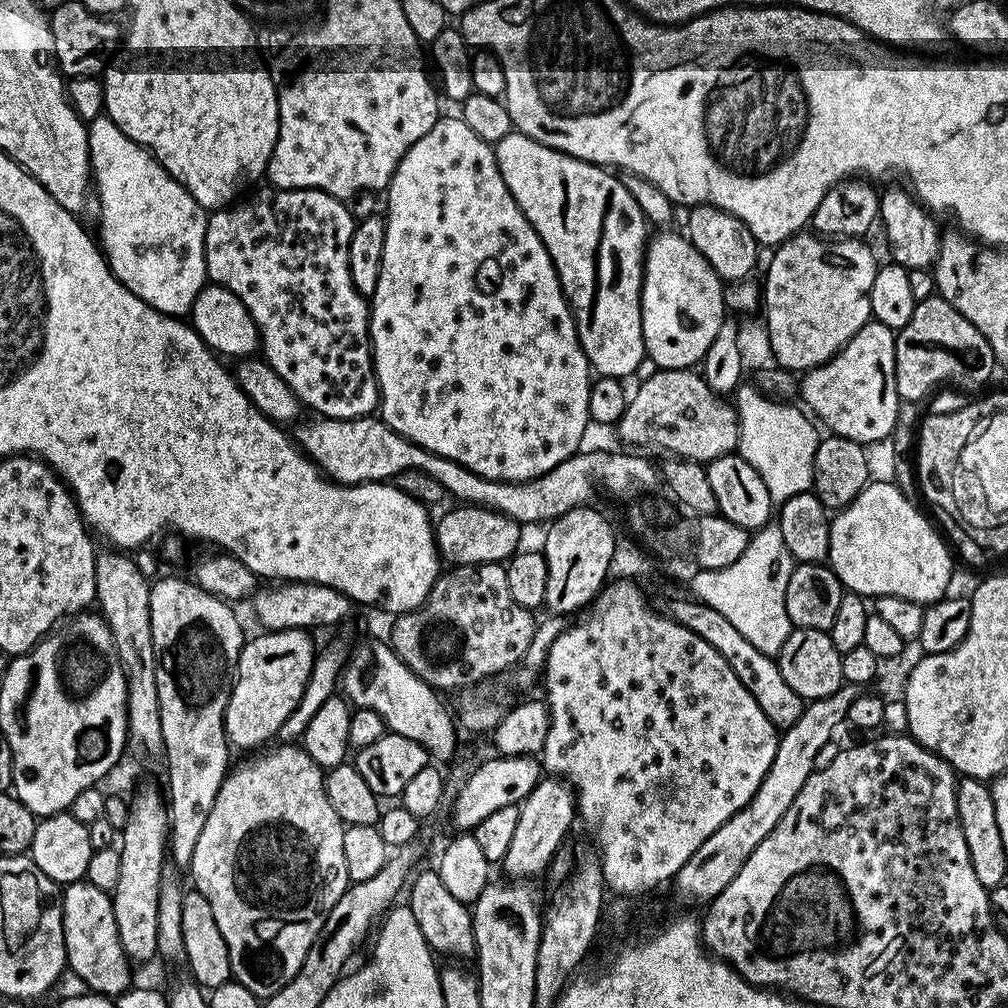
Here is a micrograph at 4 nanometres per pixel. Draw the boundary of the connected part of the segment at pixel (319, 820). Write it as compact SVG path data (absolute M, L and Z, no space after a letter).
M280 742L277 745L277 748L269 747L264 750L269 752L261 751L259 754L249 755L252 756L249 760L242 761L237 768L235 765L225 776L218 790L218 798L214 798L214 807L210 809L210 818L206 818L206 827L203 828L202 834L198 834L198 846L194 846L194 858L190 869L192 880L196 883L193 884L195 891L200 892L202 898L206 898L206 902L210 902L214 922L218 922L218 930L222 930L222 938L226 938L235 983L246 986L246 990L250 990L257 998L278 994L278 990L282 990L282 986L286 986L286 982L290 982L290 978L298 974L302 962L306 962L310 946L314 946L314 942L320 937L330 910L334 910L338 898L342 898L350 883L346 874L346 858L342 855L342 838L346 825L338 818L334 806L330 804L324 785L325 769L320 768L318 762L299 743Z

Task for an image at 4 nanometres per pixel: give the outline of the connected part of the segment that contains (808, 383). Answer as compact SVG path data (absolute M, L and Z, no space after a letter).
M869 319L868 323L862 326L862 330L858 330L858 334L854 334L854 338L850 338L850 342L846 342L846 346L837 350L826 363L803 373L799 399L808 403L807 411L821 425L824 423L831 435L850 438L865 446L876 444L879 440L887 441L896 428L902 403L896 389L896 332L876 320Z

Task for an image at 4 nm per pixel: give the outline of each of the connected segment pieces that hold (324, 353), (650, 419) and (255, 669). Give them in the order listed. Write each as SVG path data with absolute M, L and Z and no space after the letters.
M290 188L287 190L267 190L260 192L253 200L245 204L236 202L231 207L217 208L208 217L206 226L206 270L208 280L214 284L220 284L230 291L250 310L250 318L254 318L256 328L260 332L260 348L263 359L278 374L282 374L286 386L294 390L294 394L300 399L305 409L313 408L315 415L329 420L353 420L359 416L371 416L380 406L380 387L376 381L376 367L372 365L372 345L368 338L368 314L369 301L354 286L350 274L350 238L356 229L354 216L348 213L349 205L345 201L337 200L335 196L319 192L316 188Z
M687 368L657 370L654 378L639 381L637 392L631 393L626 410L618 425L620 436L628 444L649 444L656 448L661 444L673 457L681 460L707 462L719 456L735 453L740 446L740 418L731 403L717 394L704 380L699 371Z
M281 628L263 634L265 636L256 636L253 640L251 637L245 643L236 667L236 678L224 719L224 729L233 749L256 750L267 745L267 740L279 733L282 722L290 718L294 706L298 706L298 698L302 698L310 678L314 651L312 640L308 637L311 635L305 629Z

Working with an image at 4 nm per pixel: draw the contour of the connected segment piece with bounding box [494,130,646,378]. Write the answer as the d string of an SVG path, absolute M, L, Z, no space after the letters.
M514 130L506 134L506 138L495 144L494 151L498 170L514 202L518 202L522 214L526 214L530 226L534 226L538 238L542 238L550 254L589 365L601 376L631 377L646 359L640 317L640 287L644 284L646 255L646 221L642 210L638 210L638 202L630 198L630 190L622 186L619 175L605 170L599 164L589 164L587 160L567 156L557 148L546 146L521 132Z

